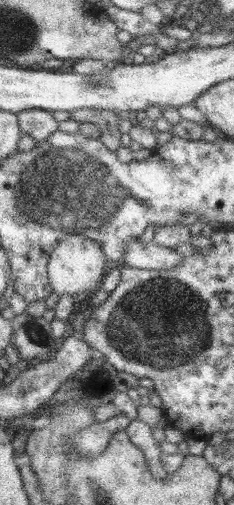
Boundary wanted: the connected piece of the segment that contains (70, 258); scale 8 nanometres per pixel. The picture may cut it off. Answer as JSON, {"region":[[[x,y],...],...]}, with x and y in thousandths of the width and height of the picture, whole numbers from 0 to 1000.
{"region":[[[295,465],[252,473],[226,493],[218,505],[205,507],[201,543],[205,560],[222,570],[222,578],[269,586],[269,582],[338,582],[338,578],[397,580],[427,572],[440,558],[440,547],[457,543],[444,535],[457,507],[436,497],[436,487],[385,469],[355,465]]]}

